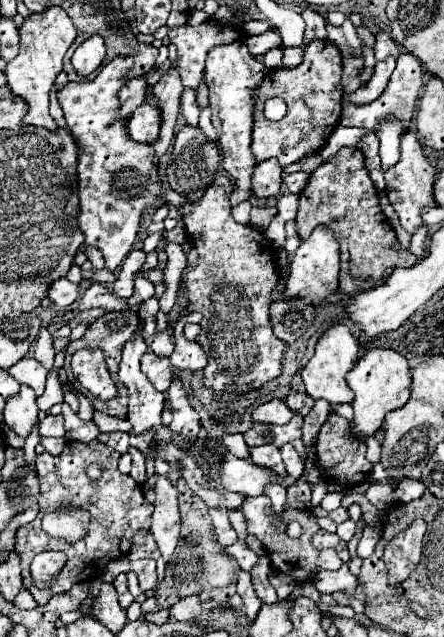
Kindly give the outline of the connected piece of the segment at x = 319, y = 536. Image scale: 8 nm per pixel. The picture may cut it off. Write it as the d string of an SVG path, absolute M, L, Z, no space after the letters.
M320 529L320 531L312 537L312 545L314 545L318 551L332 547L332 549L338 551L338 555L340 555L342 561L348 561L348 559L350 559L350 555L348 555L348 547L346 547L346 541L342 541L336 533L328 533L328 531L322 531L322 529Z

